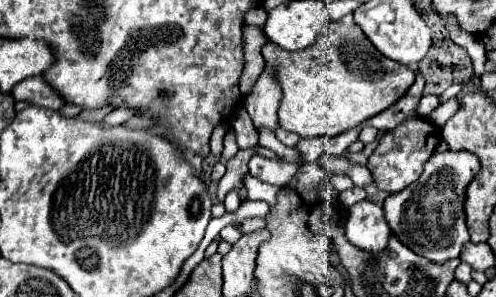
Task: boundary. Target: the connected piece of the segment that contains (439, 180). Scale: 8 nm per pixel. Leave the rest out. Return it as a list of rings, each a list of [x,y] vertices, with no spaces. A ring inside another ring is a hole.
[[[444,150],[432,154],[426,162],[418,186],[408,186],[402,192],[390,194],[384,202],[384,214],[392,232],[414,252],[422,252],[428,260],[442,264],[460,256],[462,246],[468,242],[464,200],[466,186],[478,174],[478,156],[468,150]]]

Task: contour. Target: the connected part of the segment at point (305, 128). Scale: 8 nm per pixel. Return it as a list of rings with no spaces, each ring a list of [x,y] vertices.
[[[352,14],[344,16],[338,22],[330,20],[328,32],[322,34],[318,38],[318,42],[312,46],[312,58],[304,56],[304,54],[310,54],[310,50],[308,52],[286,52],[286,50],[274,46],[274,42],[266,42],[262,48],[264,60],[270,62],[270,66],[274,66],[274,70],[278,70],[278,82],[282,88],[282,102],[278,108],[280,126],[288,132],[300,134],[302,138],[338,136],[338,134],[354,128],[356,124],[364,122],[366,118],[392,106],[414,82],[414,70],[380,54],[372,46],[372,42],[364,36],[364,32],[354,24]]]

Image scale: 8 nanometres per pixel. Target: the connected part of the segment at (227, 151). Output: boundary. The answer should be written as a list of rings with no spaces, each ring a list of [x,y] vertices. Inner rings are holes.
[[[232,130],[225,135],[224,148],[221,154],[222,162],[230,160],[239,150],[236,142],[236,134]]]

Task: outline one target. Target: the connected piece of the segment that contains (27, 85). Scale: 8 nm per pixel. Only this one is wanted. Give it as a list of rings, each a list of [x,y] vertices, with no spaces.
[[[32,76],[22,82],[18,82],[12,90],[12,96],[22,102],[30,102],[32,106],[60,110],[64,106],[64,100],[44,82],[42,76]]]

